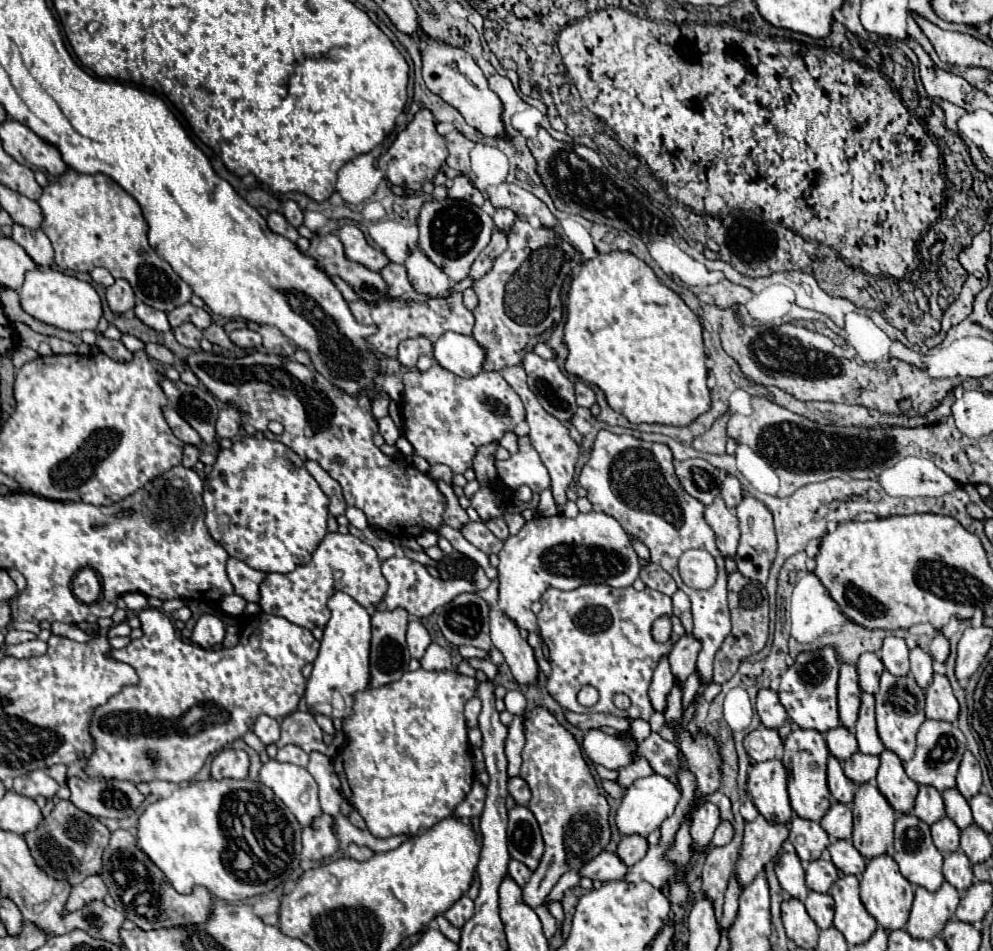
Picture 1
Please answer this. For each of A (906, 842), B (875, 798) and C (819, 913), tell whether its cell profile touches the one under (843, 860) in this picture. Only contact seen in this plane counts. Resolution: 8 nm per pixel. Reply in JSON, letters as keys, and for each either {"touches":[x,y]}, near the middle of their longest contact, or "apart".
{"A":"apart","B":{"touches":[857,850]},"C":"apart"}

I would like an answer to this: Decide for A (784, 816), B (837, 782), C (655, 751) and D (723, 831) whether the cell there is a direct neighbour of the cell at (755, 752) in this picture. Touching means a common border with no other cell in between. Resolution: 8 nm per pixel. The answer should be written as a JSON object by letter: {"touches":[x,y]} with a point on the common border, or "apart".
{"A":{"touches":[765,761]},"B":"apart","C":"apart","D":"apart"}

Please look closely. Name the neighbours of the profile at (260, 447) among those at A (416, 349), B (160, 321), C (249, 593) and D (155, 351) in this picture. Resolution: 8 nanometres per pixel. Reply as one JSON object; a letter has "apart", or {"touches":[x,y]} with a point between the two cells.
{"A":"apart","B":"apart","C":{"touches":[247,564]},"D":"apart"}

